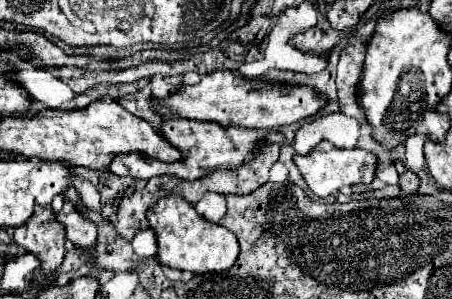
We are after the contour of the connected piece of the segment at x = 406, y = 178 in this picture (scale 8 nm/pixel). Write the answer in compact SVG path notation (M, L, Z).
M395 162L395 168L399 172L399 186L405 194L415 194L419 188L419 178L411 170L407 170L401 162Z

